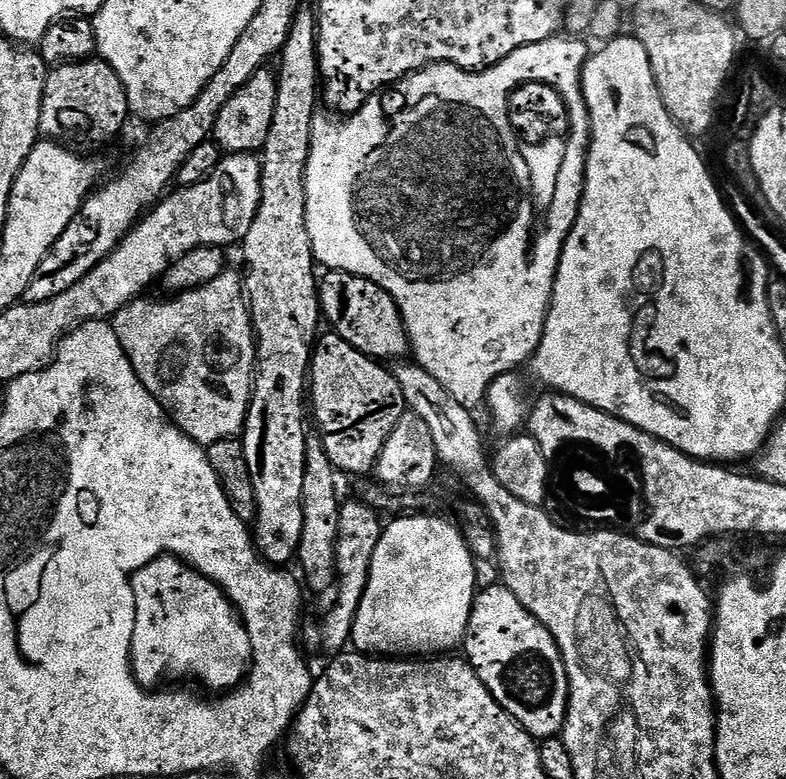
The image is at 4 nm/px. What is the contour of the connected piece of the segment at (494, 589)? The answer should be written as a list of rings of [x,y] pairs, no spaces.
[[[498,582],[489,588],[477,591],[476,602],[470,614],[468,629],[462,645],[463,655],[472,669],[482,678],[486,690],[512,717],[530,733],[533,738],[540,736],[559,737],[564,730],[564,718],[568,713],[568,675],[562,654],[546,626],[514,598],[510,589]]]

